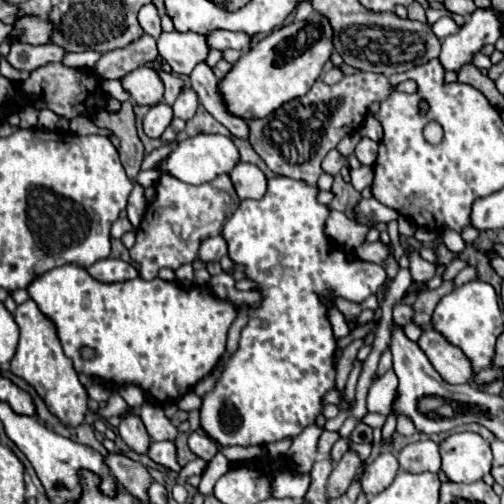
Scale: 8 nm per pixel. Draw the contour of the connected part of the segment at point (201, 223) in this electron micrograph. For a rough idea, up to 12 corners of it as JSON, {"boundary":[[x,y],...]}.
{"boundary":[[161,174],[129,248],[139,276],[177,270],[221,234],[229,176]]}

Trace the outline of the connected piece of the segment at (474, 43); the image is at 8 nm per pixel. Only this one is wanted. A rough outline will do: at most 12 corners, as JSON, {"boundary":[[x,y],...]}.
{"boundary":[[477,8],[443,40],[439,60],[459,70],[503,30],[503,12]]}

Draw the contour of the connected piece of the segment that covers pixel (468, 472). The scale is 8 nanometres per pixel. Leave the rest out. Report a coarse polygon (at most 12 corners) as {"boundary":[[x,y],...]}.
{"boundary":[[473,432],[441,442],[451,482],[477,482],[491,470],[489,442]]}

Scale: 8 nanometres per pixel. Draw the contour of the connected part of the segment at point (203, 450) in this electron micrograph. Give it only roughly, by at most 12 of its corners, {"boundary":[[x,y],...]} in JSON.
{"boundary":[[193,432],[189,448],[195,456],[211,462],[219,452],[209,436]]}

